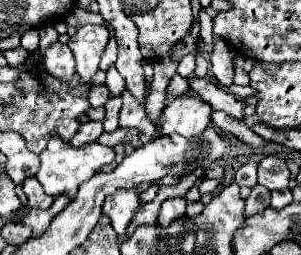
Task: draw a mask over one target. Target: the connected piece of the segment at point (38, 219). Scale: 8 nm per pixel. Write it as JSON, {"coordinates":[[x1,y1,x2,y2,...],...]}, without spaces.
{"coordinates":[[58,196,54,198,54,204,48,208,48,210,40,210,40,208,34,208,28,212,28,216,22,220,26,226,32,228,32,236,42,236,42,232,46,232,48,224,52,222,52,218,68,204,68,196]]}

